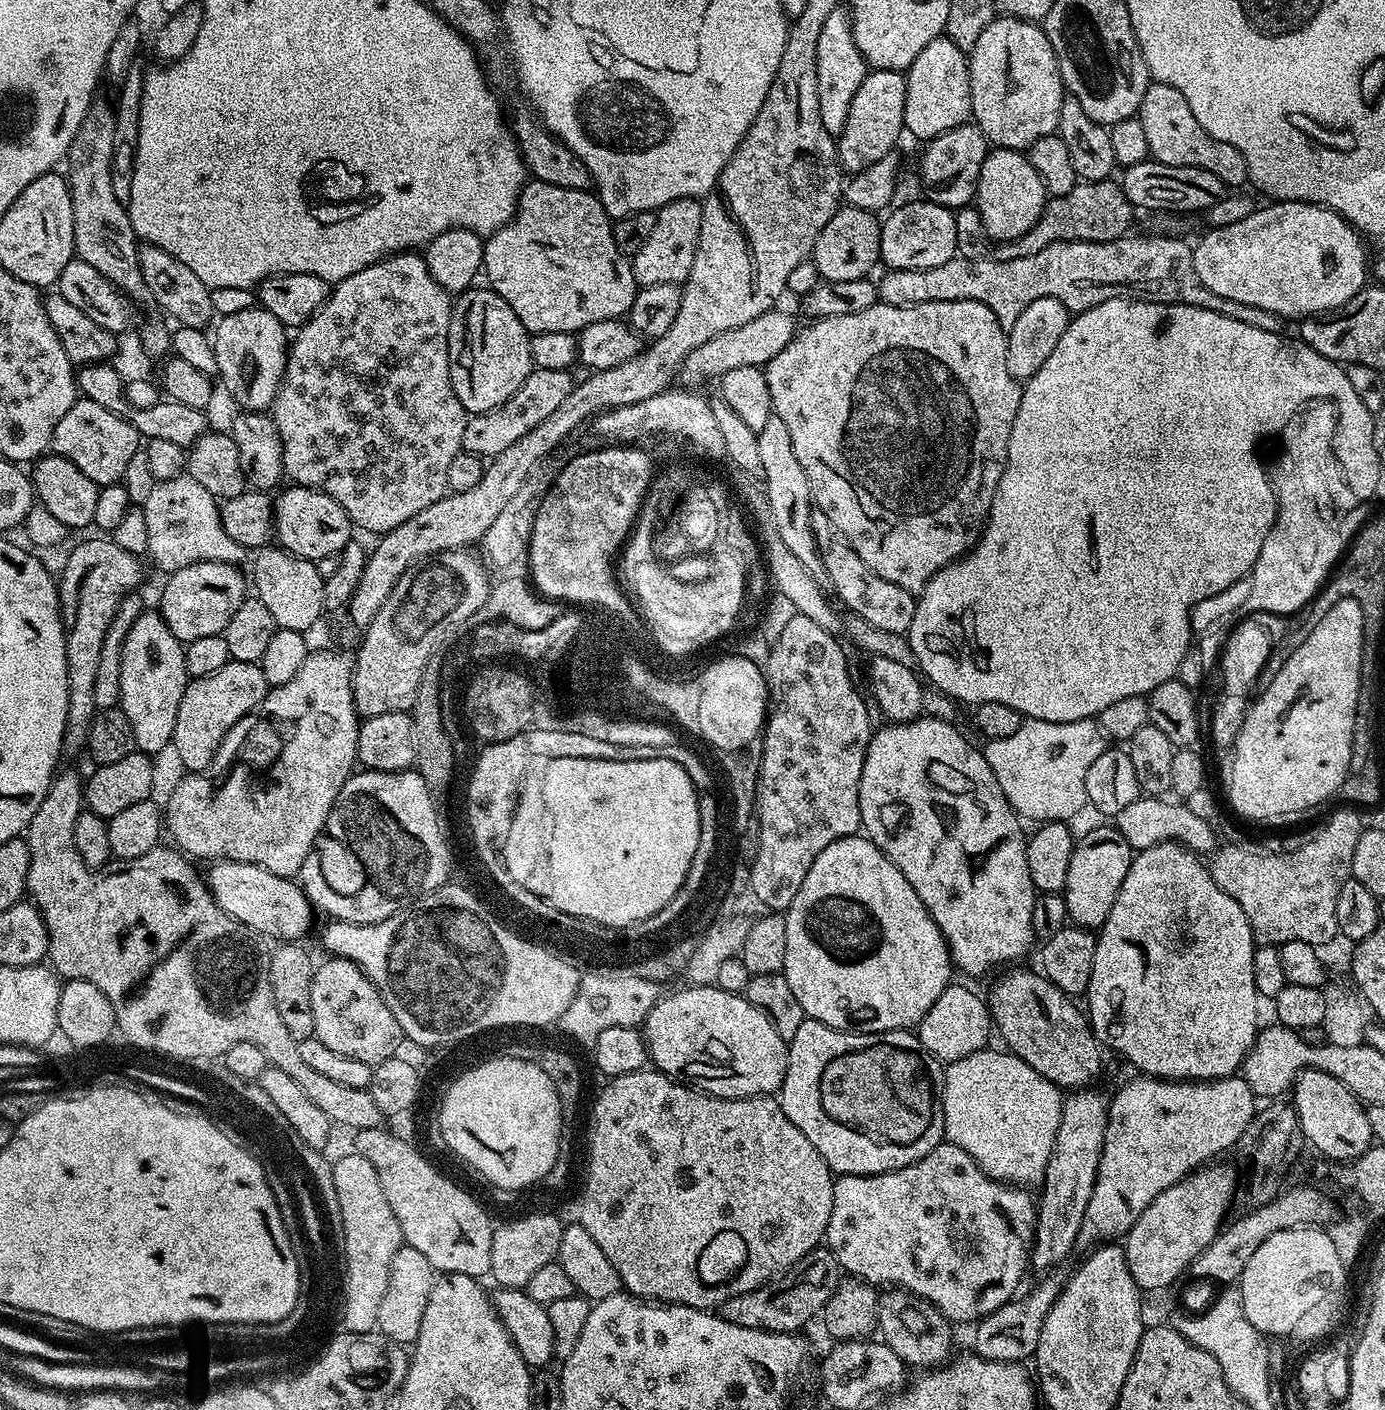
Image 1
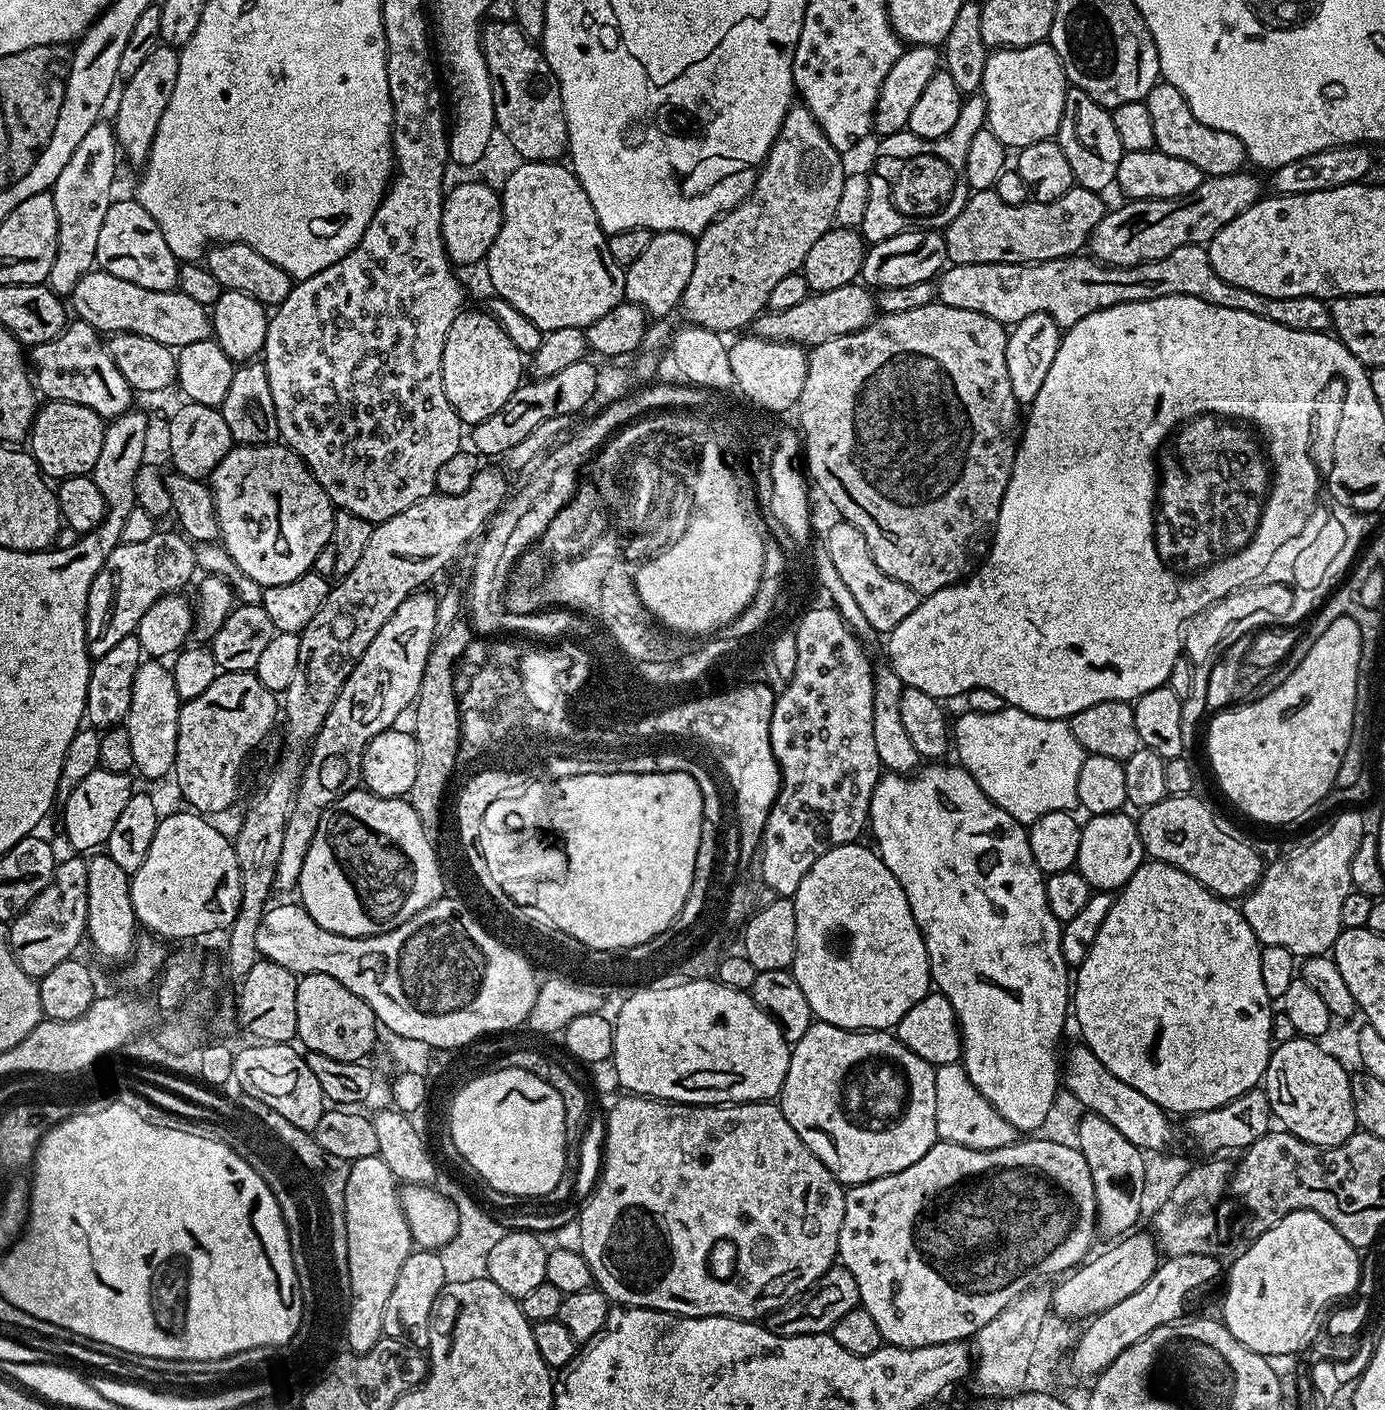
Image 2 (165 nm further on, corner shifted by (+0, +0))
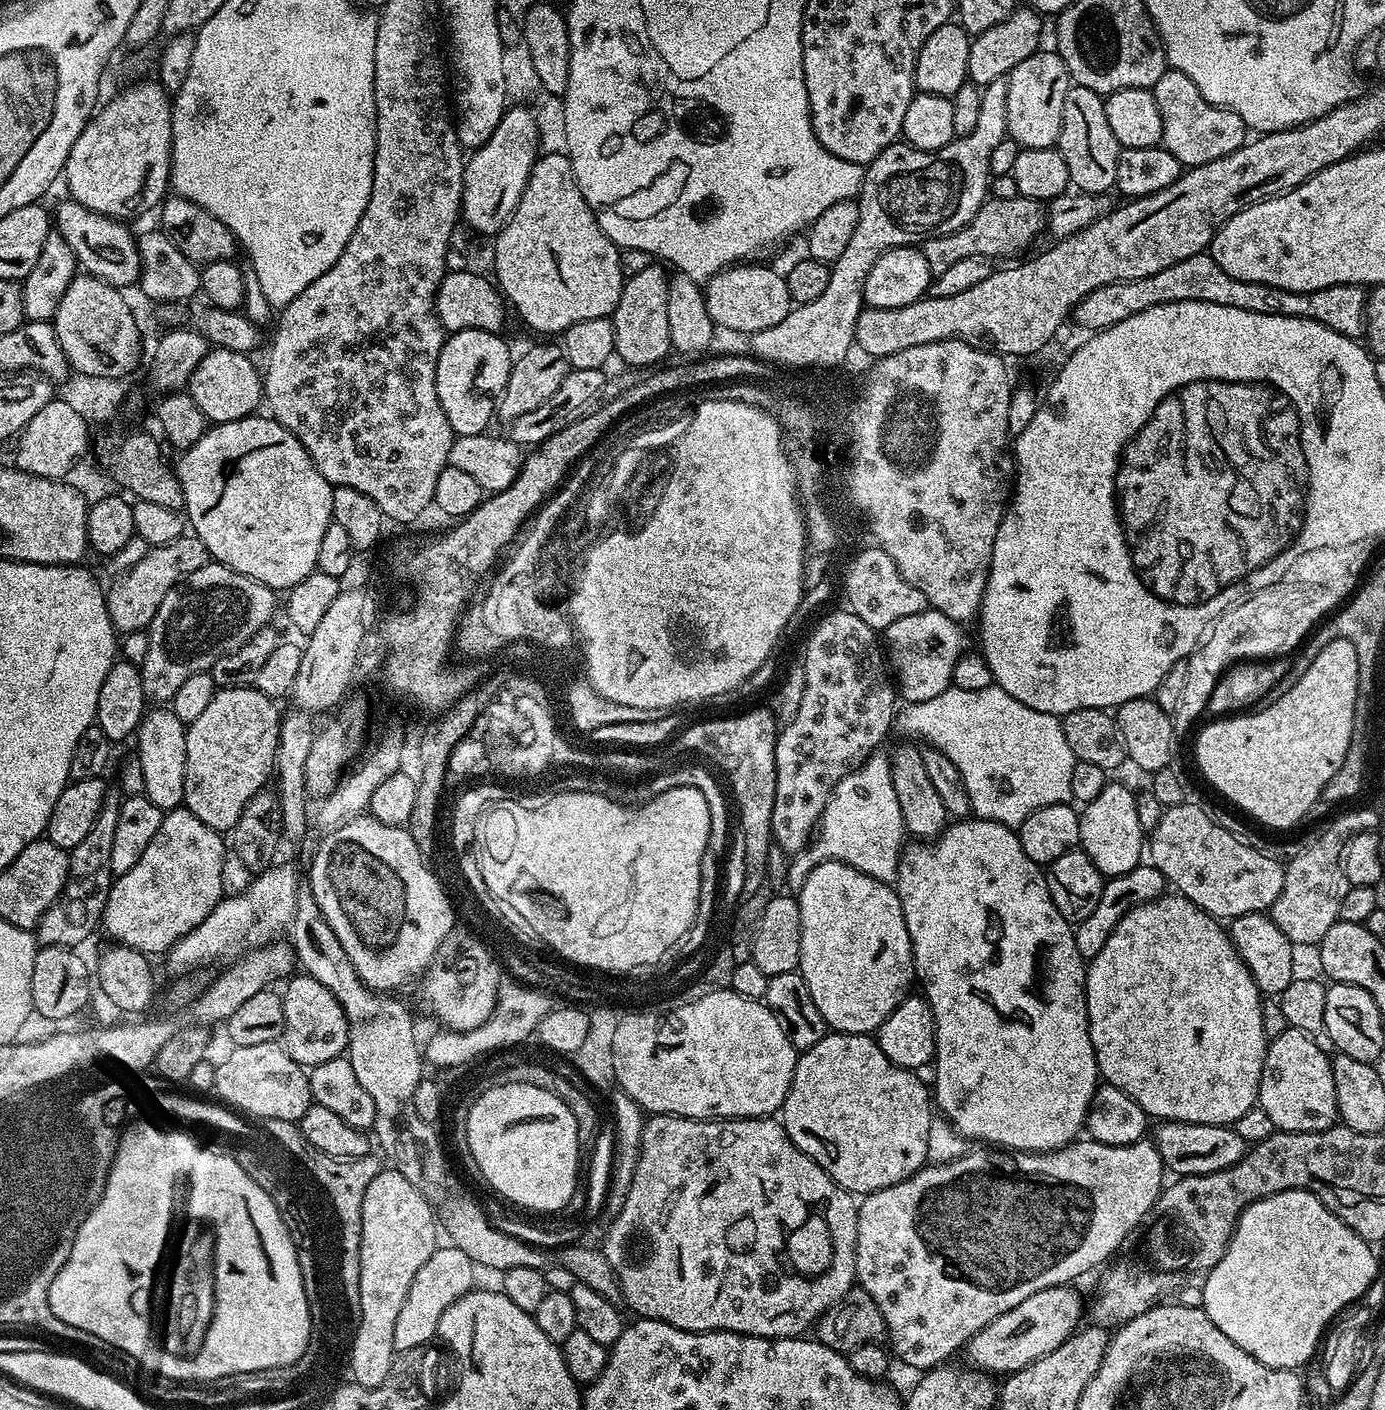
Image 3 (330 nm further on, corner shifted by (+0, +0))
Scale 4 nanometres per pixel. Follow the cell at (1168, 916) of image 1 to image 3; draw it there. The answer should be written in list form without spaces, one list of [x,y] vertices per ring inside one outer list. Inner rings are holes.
[[[1165,894],[1156,900],[1139,904],[1130,909],[1114,926],[1110,938],[1106,938],[1106,946],[1098,950],[1093,960],[1087,961],[1084,973],[1084,993],[1086,994],[1086,1010],[1088,1011],[1088,1033],[1094,1046],[1096,1065],[1103,1083],[1118,1086],[1122,1094],[1130,1094],[1138,1106],[1157,1121],[1177,1120],[1191,1124],[1226,1124],[1235,1125],[1242,1114],[1257,1107],[1260,1099],[1260,1079],[1264,1055],[1268,1053],[1269,1038],[1263,1032],[1263,1004],[1260,988],[1254,982],[1246,962],[1232,945],[1232,937],[1227,931],[1220,929],[1221,921],[1208,915],[1194,902],[1179,894]]]

